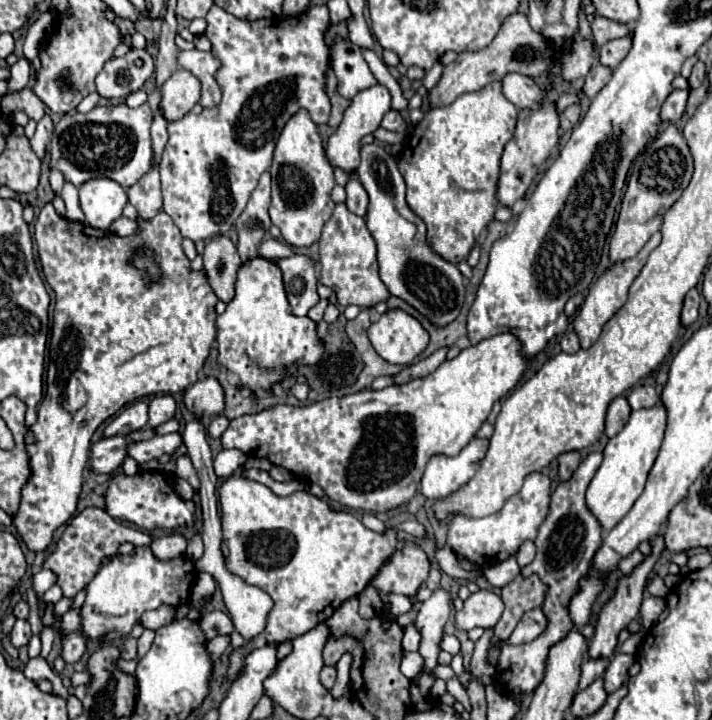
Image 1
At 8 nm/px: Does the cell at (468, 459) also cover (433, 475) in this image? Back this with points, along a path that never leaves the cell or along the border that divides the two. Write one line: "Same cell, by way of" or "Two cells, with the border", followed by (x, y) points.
Same cell, by way of (450, 468)

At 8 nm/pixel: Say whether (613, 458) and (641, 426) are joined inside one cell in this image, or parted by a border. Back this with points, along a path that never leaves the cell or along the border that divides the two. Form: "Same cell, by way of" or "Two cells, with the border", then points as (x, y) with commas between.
Same cell, by way of (633, 452)

